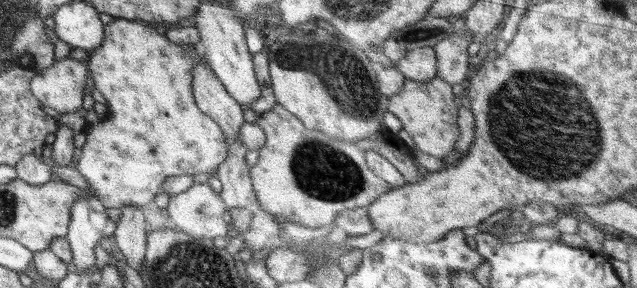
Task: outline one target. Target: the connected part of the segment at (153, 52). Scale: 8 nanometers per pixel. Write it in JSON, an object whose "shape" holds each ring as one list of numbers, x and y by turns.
{"shape":[[114,19,108,23,104,29,104,41,102,45,90,52,88,59,90,62,86,62,92,80,93,86,98,89,98,92,106,99,107,115,98,124,90,125,85,131,86,141,85,145,81,149,77,150,76,157,76,169,86,178,89,182,89,186,95,195,95,202,102,207,106,208,121,208,126,205,136,205,138,207,144,206,149,202,152,202,154,197,161,191,161,187,164,181,169,177,176,177,182,174,199,175,199,174,215,174,220,164,222,164,228,154,229,144,227,138,224,136,223,130,214,122,209,119,206,114,203,114,198,106,193,101,192,91,192,76,194,72,194,66,200,64,202,60,205,60,203,50,200,45,197,45,197,49,201,51,192,52,188,55,186,48,189,46,184,45,181,42,175,42,175,45,167,40,165,35,162,35,156,31,156,25,149,24,144,21,138,20,126,20,126,19]]}

